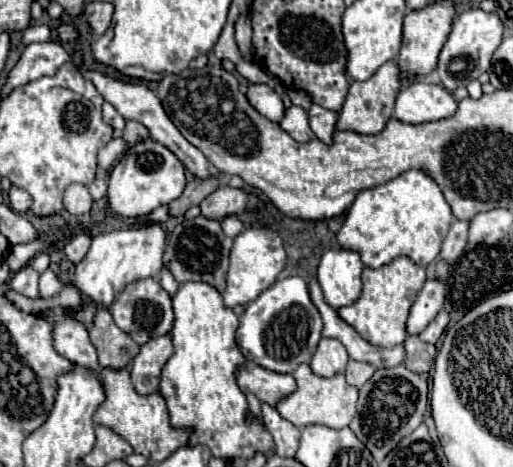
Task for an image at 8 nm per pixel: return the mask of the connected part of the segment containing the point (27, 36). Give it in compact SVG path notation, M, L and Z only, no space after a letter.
M30 26L22 34L22 42L24 44L30 44L30 42L46 42L46 40L50 40L50 28L48 26Z

